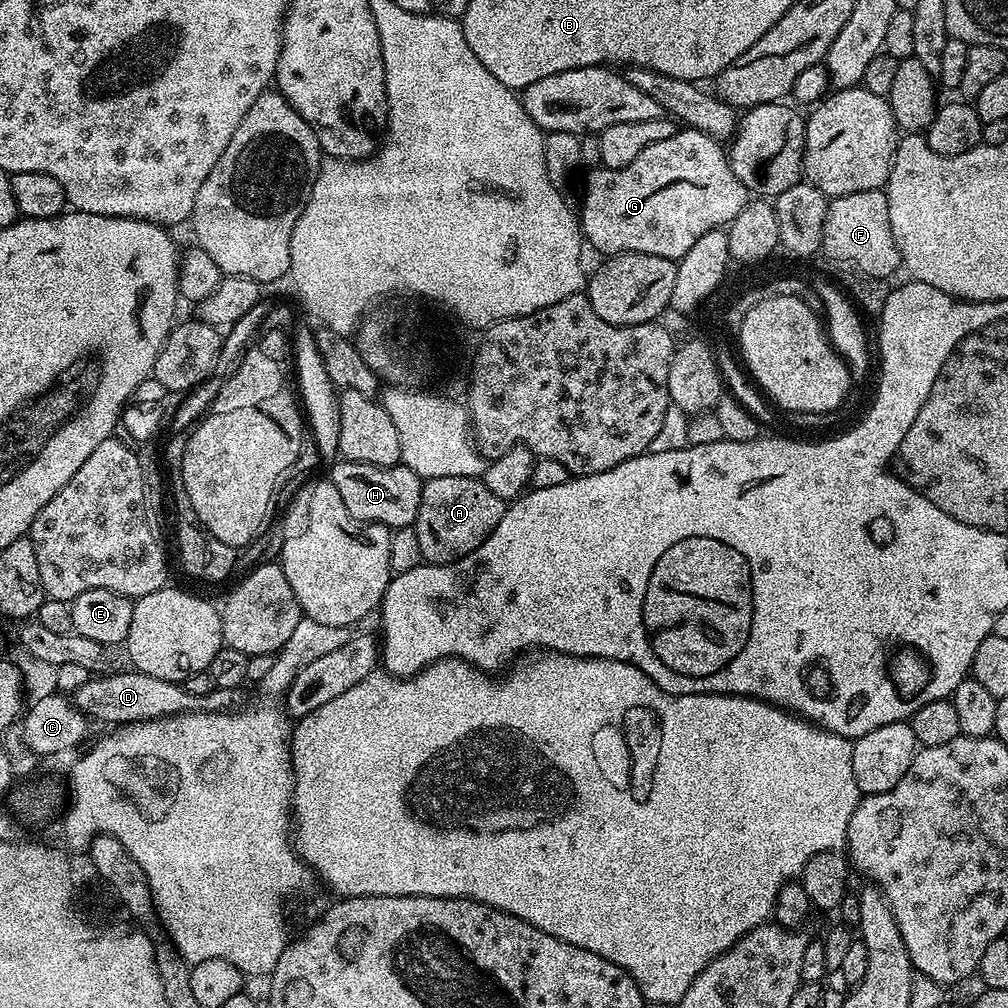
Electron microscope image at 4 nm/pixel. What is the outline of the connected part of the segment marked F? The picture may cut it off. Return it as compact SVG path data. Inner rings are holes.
M887 191L859 192L829 199L822 252L832 260L853 264L852 268L865 276L892 278L902 261L894 242L894 230L890 230Z

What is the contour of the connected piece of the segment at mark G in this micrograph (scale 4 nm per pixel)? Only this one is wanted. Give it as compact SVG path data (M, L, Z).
M687 126L681 127L663 142L646 146L646 150L642 150L642 154L638 154L630 166L596 166L589 172L592 173L584 184L584 205L578 208L578 219L583 239L587 243L589 240L603 254L641 252L678 262L686 250L690 250L690 246L702 238L702 234L731 224L750 199L748 189L738 182L738 174L734 174L728 164L728 153L721 141Z

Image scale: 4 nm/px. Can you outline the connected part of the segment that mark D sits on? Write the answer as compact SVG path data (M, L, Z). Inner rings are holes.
M135 670L118 672L113 674L100 674L90 678L84 685L78 686L74 693L74 703L78 710L85 712L85 715L93 721L101 720L108 726L123 726L126 724L137 724L143 720L160 720L163 716L180 716L183 712L226 712L233 707L237 693L230 688L216 688L210 694L190 694L183 683L174 680L163 680L162 678L150 678L150 674L142 674Z

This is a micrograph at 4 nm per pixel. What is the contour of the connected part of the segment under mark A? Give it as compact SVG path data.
M474 476L424 480L422 502L418 506L415 529L425 564L452 564L478 550L482 542L502 522L506 502L499 492L490 490L483 479Z

